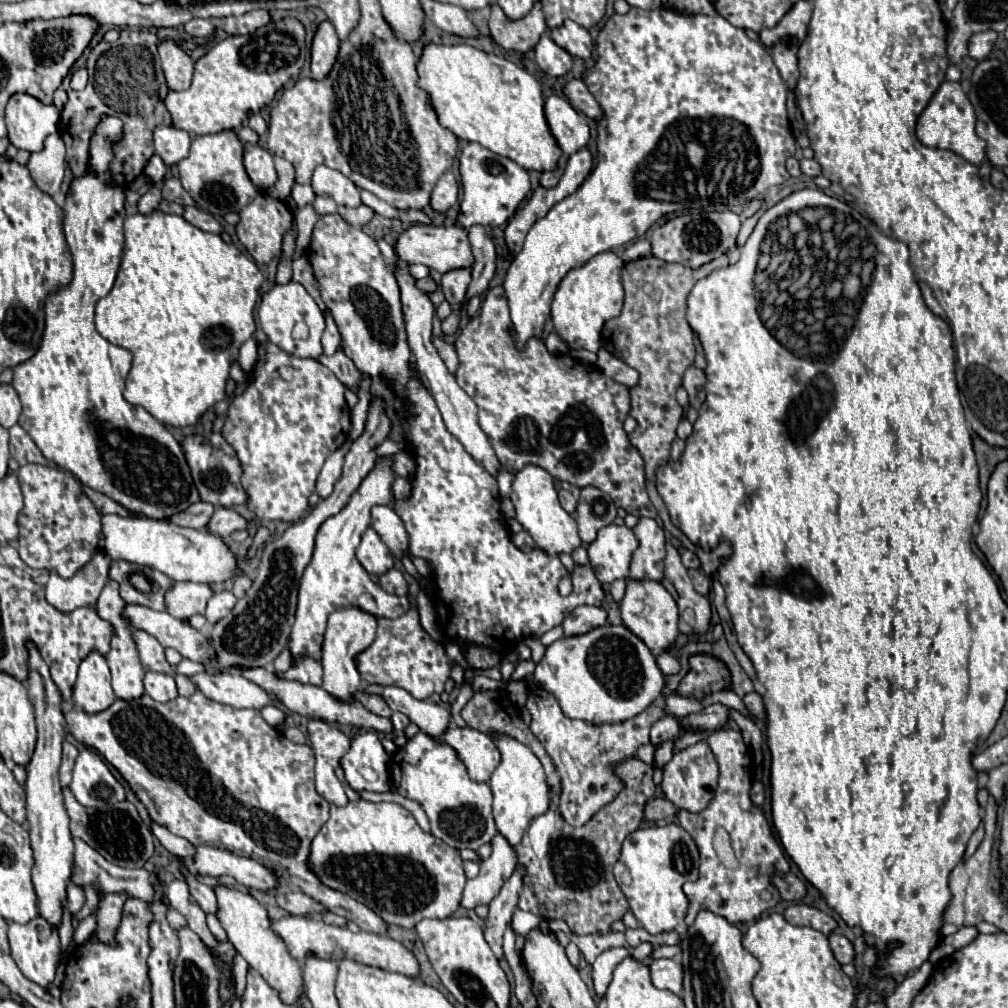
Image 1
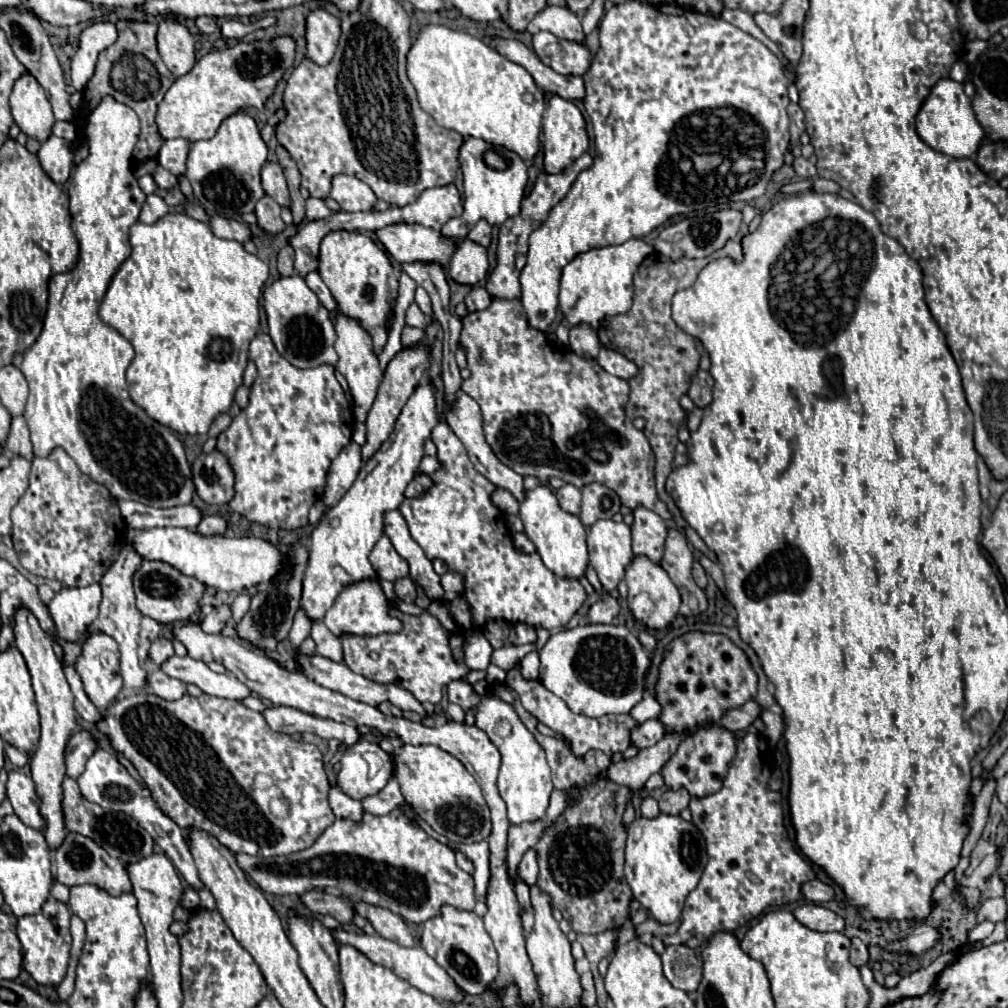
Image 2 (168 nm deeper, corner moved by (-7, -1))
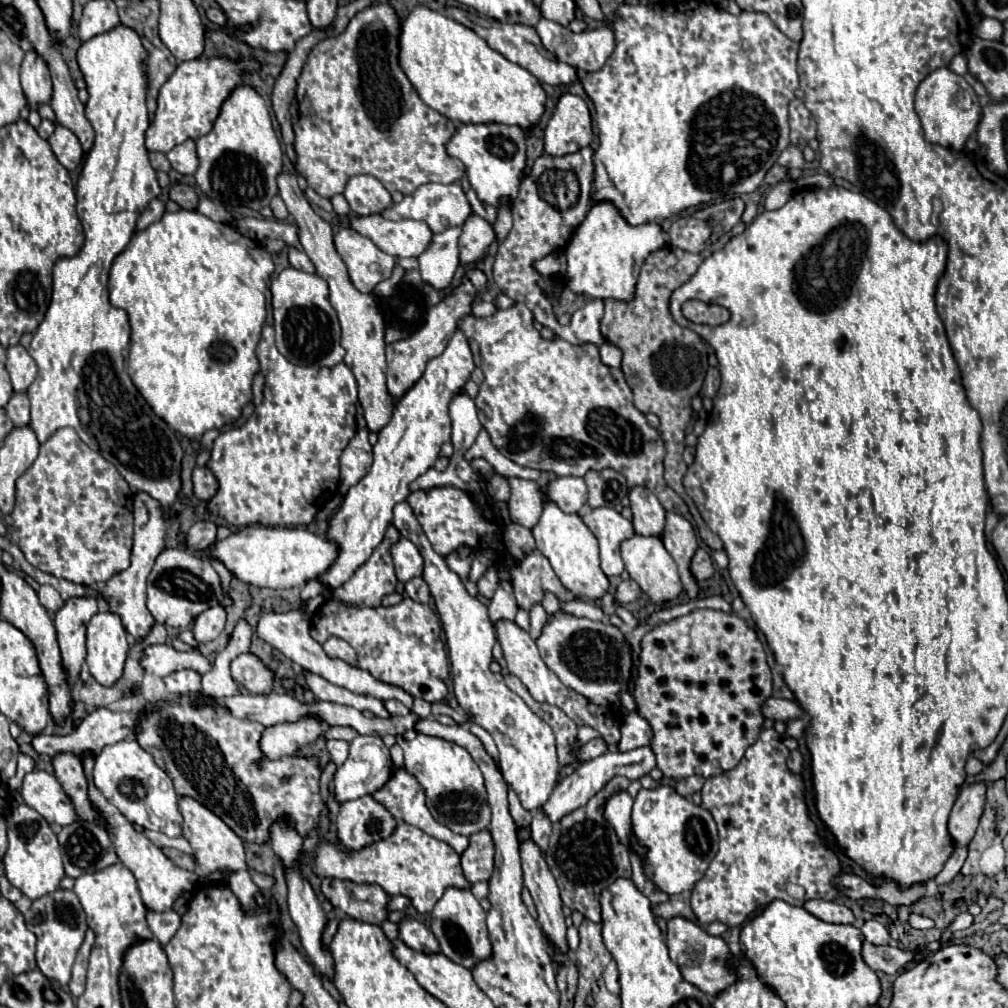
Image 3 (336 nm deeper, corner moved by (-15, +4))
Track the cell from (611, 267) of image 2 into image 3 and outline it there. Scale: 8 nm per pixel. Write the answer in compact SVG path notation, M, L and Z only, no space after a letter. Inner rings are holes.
M610 200L594 202L566 248L566 284L574 294L588 298L632 300L638 268L650 252L660 250L664 244L664 232L656 222L630 226Z

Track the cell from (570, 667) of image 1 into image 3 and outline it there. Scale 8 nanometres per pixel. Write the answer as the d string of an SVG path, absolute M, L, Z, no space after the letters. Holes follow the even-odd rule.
M558 610L548 616L546 624L542 626L542 634L536 640L536 646L546 666L562 680L562 684L586 696L594 704L620 706L618 694L628 688L632 660L630 646L616 626L578 618L566 614L564 610Z

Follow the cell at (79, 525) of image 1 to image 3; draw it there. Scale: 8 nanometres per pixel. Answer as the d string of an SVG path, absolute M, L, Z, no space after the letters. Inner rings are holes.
M60 428L40 444L38 458L16 480L12 520L10 540L32 566L56 578L98 586L130 564L130 488L116 466L92 452L74 428Z

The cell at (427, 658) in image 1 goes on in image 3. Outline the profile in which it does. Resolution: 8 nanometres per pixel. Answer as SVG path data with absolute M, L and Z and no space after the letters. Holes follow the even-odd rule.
M332 596L326 598L312 616L310 636L318 644L324 644L330 636L346 640L358 654L358 668L370 672L380 682L400 686L414 698L440 702L448 694L448 652L442 642L440 618L428 604L420 604L404 596L394 606L348 608L348 604Z

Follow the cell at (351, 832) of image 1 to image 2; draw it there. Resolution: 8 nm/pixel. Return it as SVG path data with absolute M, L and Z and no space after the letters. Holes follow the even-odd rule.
M394 809L388 815L372 815L364 813L362 821L344 821L336 819L312 847L292 853L288 857L250 857L244 853L236 855L236 863L240 869L264 891L272 895L302 895L306 891L326 891L336 897L348 897L350 901L366 901L392 913L400 915L408 923L424 923L436 915L444 905L452 905L456 909L472 911L476 903L474 895L474 879L472 875L464 873L456 865L456 855L448 845L426 835L412 819L402 811Z

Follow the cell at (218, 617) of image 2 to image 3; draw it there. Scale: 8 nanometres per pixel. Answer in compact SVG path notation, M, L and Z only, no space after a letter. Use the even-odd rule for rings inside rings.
M214 606L214 608L208 608L206 612L202 612L200 616L196 616L192 634L194 634L196 642L206 644L224 630L224 624L226 624L226 610L222 606Z

